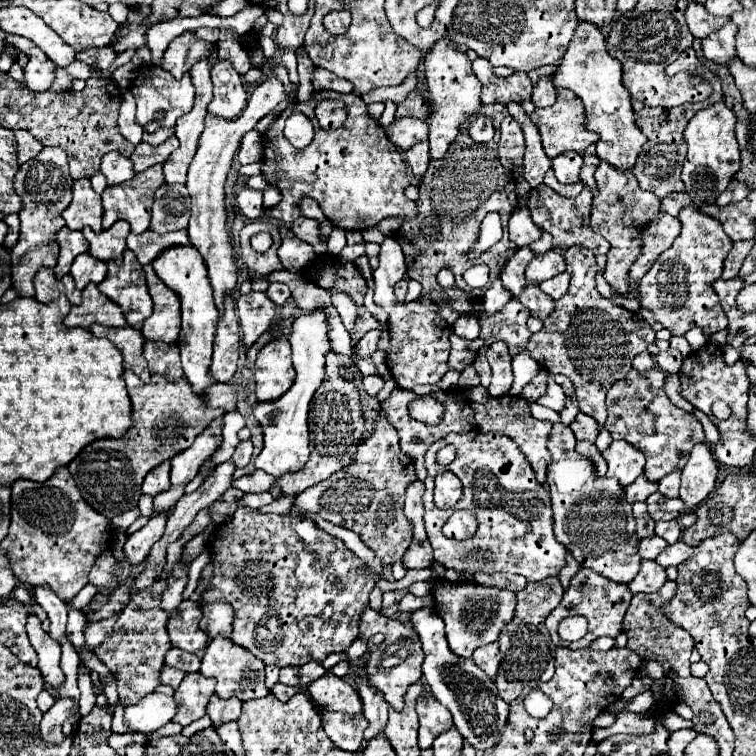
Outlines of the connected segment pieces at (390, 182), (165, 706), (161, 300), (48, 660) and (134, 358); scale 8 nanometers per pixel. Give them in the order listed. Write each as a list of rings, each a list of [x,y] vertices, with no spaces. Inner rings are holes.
[[[325,89],[315,91],[305,103],[289,105],[263,133],[261,175],[281,193],[281,201],[271,207],[271,219],[279,219],[287,225],[291,225],[301,215],[299,201],[303,197],[315,199],[325,217],[341,229],[363,231],[379,225],[379,221],[383,221],[385,217],[401,215],[413,219],[417,215],[415,203],[409,201],[403,193],[409,185],[409,175],[401,151],[387,139],[385,129],[367,115],[367,105],[363,103],[363,99],[353,93],[341,95]],[[321,99],[339,99],[347,103],[347,121],[338,129],[325,131],[319,127],[313,111]],[[293,111],[301,111],[303,115],[307,115],[315,127],[314,138],[305,149],[295,149],[283,137],[285,119]]]
[[[151,693],[137,705],[125,707],[125,723],[139,733],[151,733],[169,723],[177,713],[173,697],[163,693]]]
[[[151,265],[143,267],[147,277],[147,287],[153,297],[155,309],[149,319],[143,321],[141,333],[149,341],[163,341],[163,343],[175,343],[179,339],[181,329],[181,303],[177,301],[177,293],[173,293],[169,287],[163,285],[163,281],[153,273]]]
[[[29,613],[27,619],[27,635],[33,645],[33,649],[39,655],[39,669],[41,675],[47,683],[51,683],[55,689],[63,685],[63,671],[59,667],[59,657],[61,657],[61,647],[57,641],[53,641],[41,627],[41,621],[35,617],[35,613]]]
[[[91,325],[91,333],[97,337],[109,339],[121,353],[123,353],[123,365],[125,369],[131,369],[135,375],[139,375],[145,383],[149,383],[151,373],[147,367],[147,361],[143,357],[143,335],[133,327],[103,327],[103,325]]]

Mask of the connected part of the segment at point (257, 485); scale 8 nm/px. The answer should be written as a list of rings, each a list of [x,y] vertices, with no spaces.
[[[255,471],[251,475],[235,479],[233,487],[243,491],[245,495],[247,493],[263,493],[263,491],[269,491],[269,487],[271,487],[271,475],[267,475],[265,471]]]

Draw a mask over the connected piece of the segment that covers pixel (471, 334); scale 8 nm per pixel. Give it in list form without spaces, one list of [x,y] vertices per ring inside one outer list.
[[[463,315],[455,321],[453,333],[461,335],[465,339],[477,339],[479,337],[479,319],[473,315]]]

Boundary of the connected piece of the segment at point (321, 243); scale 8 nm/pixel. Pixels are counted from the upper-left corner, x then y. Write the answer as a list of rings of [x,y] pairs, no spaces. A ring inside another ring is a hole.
[[[299,217],[291,225],[291,231],[297,233],[297,237],[301,237],[303,241],[307,241],[309,245],[313,245],[315,253],[325,253],[327,251],[327,239],[323,239],[323,235],[319,231],[319,223],[315,219]]]

